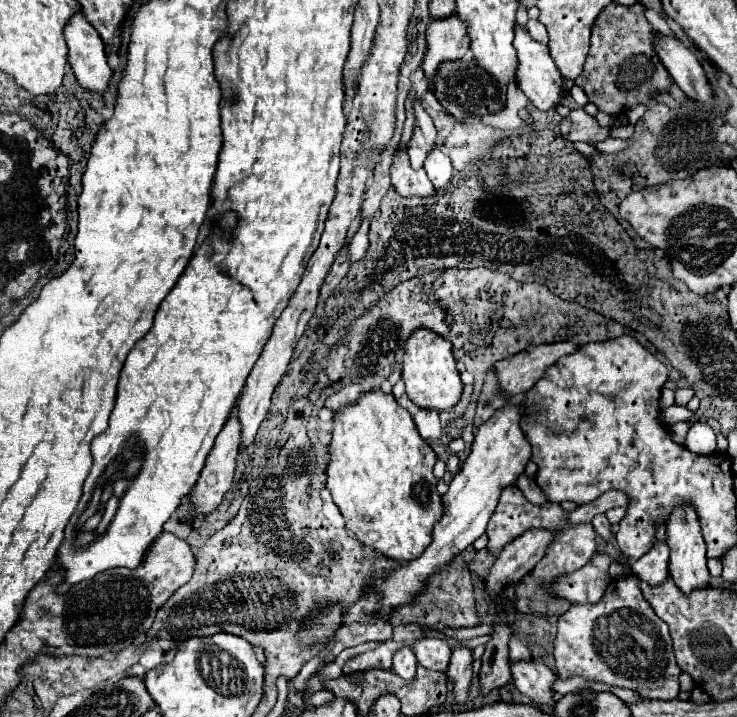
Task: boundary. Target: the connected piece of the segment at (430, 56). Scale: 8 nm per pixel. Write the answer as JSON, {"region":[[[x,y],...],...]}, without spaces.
{"region":[[[457,12],[453,16],[447,16],[443,20],[431,20],[427,26],[427,52],[423,58],[423,72],[429,80],[429,88],[433,90],[433,78],[437,74],[437,68],[447,60],[463,58],[469,50],[469,36],[467,36],[467,24],[459,20]]]}

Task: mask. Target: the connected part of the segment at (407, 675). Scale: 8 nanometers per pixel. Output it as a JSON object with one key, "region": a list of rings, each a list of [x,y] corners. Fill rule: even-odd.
{"region":[[[411,646],[399,648],[399,652],[395,652],[393,656],[393,672],[405,680],[413,680],[415,670],[417,670],[417,660],[415,660],[413,648]]]}

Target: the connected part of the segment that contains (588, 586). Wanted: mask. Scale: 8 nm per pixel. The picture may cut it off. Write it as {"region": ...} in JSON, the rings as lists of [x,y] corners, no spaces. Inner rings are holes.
{"region":[[[595,554],[593,560],[581,570],[559,576],[559,580],[555,580],[553,592],[569,602],[581,604],[599,602],[607,584],[611,582],[611,576],[607,572],[611,560],[613,558],[609,554]]]}

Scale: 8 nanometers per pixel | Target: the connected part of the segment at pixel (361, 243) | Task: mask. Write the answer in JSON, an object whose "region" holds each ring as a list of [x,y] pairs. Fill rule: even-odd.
{"region":[[[363,220],[359,232],[353,236],[351,244],[349,244],[349,260],[357,262],[365,256],[367,248],[369,248],[369,240],[367,240],[367,230],[369,230],[369,220]]]}

